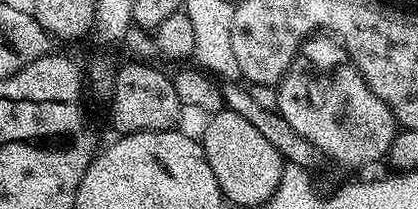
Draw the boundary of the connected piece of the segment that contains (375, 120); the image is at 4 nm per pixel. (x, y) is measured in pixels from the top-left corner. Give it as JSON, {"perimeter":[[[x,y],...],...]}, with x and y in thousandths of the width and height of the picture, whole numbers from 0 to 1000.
{"perimeter":[[[756,158],[732,187],[715,225],[715,258],[696,301],[696,325],[682,344],[665,402],[667,498],[663,526],[670,550],[720,636],[785,766],[813,780],[821,799],[878,799],[885,780],[914,766],[928,713],[940,694],[950,641],[950,593],[931,502],[883,426],[868,378],[868,354],[849,325],[849,301],[830,230],[799,163]]]}

